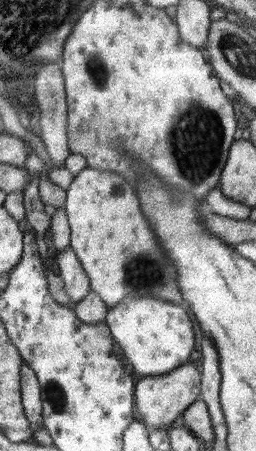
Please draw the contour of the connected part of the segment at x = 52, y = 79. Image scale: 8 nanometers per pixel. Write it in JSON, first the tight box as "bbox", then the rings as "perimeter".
{"bbox":[34,64,70,168],"perimeter":[[[46,64],[37,68],[37,74],[34,80],[34,98],[38,102],[40,121],[39,135],[46,146],[48,156],[52,160],[54,168],[64,167],[66,158],[70,156],[70,148],[68,146],[68,118],[64,77],[58,64]]]}

